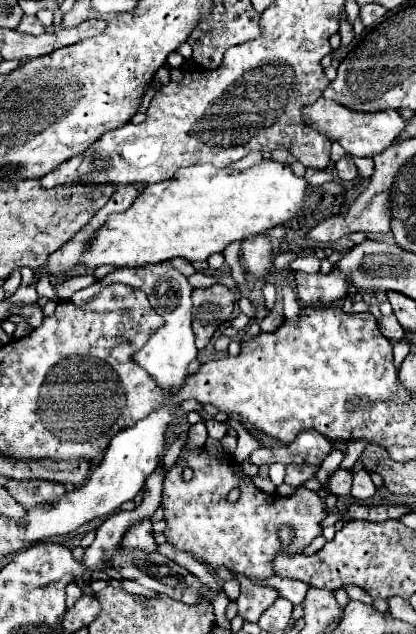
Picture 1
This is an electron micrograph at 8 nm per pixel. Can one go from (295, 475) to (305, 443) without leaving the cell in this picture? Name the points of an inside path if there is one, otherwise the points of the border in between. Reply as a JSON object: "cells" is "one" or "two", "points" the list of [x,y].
{"cells":"two","points":[[284,466],[288,464],[300,465],[305,463],[319,465]]}

